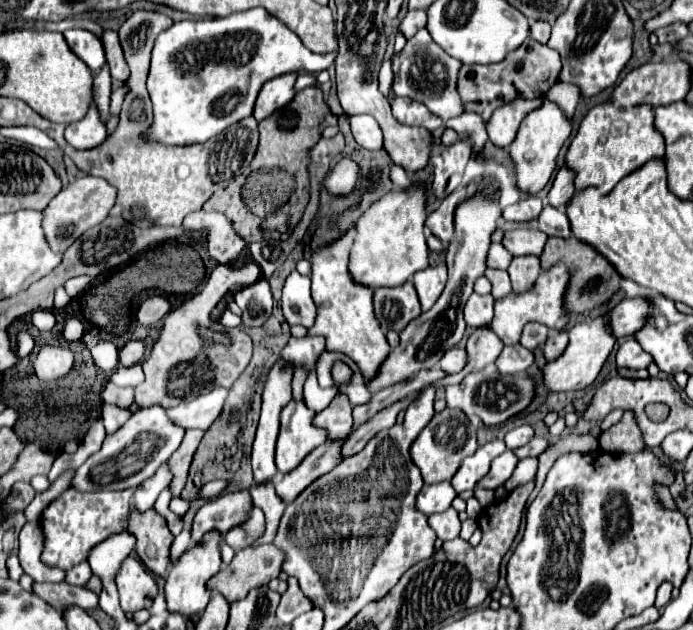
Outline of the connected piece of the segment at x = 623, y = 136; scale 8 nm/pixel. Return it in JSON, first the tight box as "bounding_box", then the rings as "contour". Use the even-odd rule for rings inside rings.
{"bounding_box":[566,101,664,195],"contour":[[[612,101],[600,103],[588,111],[566,153],[568,165],[576,169],[576,189],[598,187],[602,195],[610,193],[622,177],[652,157],[664,157],[664,137],[654,127],[652,105],[618,107]]]}

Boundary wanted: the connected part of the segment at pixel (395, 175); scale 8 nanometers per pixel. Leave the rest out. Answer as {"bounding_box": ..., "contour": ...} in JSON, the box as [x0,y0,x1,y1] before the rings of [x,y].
{"bounding_box":[392,165,412,189],"contour":[[[392,165],[392,183],[394,183],[394,189],[410,189],[412,187],[412,179],[406,175],[404,169],[400,169],[398,165]]]}

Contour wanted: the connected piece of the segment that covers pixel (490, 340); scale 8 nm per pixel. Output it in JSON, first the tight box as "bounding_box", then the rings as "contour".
{"bounding_box":[434,329,504,387],"contour":[[[476,329],[468,337],[468,343],[466,343],[468,369],[462,369],[456,375],[448,375],[448,377],[444,377],[444,381],[438,381],[434,385],[436,387],[438,385],[452,385],[452,383],[456,383],[456,379],[460,375],[466,375],[470,371],[478,371],[478,369],[484,369],[486,365],[492,365],[498,359],[498,355],[502,353],[502,349],[504,349],[504,343],[500,341],[500,337],[492,329]]]}

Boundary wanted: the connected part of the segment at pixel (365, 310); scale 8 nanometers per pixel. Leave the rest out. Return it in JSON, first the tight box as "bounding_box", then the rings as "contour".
{"bounding_box":[308,229,390,381],"contour":[[[352,229],[352,233],[340,237],[336,245],[318,249],[312,255],[312,299],[316,301],[318,317],[308,335],[326,337],[326,351],[344,353],[360,367],[364,381],[372,381],[378,375],[380,365],[386,361],[390,345],[372,311],[372,289],[364,289],[348,277],[348,253],[354,243],[354,233],[356,231]]]}

